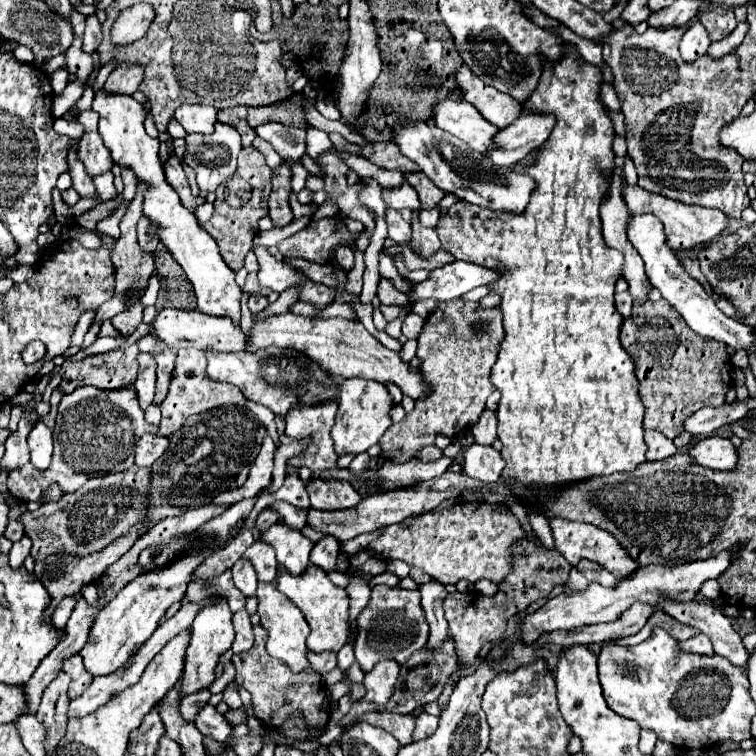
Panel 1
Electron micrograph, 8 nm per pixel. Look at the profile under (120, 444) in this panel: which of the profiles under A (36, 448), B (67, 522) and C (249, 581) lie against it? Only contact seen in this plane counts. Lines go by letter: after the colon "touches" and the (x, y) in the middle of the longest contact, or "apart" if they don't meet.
A: touches (51, 456)
B: touches (98, 475)
C: apart

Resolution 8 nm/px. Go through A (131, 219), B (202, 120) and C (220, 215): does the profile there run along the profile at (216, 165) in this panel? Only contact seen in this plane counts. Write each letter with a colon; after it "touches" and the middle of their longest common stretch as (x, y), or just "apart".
A: apart
B: touches (204, 133)
C: touches (234, 171)

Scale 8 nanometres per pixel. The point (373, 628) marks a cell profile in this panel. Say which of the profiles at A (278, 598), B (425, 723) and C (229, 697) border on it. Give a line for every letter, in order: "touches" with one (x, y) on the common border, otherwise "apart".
A: apart
B: apart
C: apart

